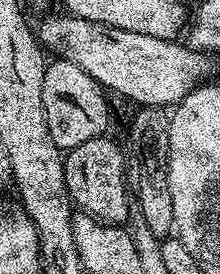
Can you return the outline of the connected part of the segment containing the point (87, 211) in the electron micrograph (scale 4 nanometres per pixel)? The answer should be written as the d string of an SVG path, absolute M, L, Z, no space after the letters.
M104 134L97 138L89 138L89 142L81 142L81 146L70 149L63 161L65 170L65 186L71 196L72 205L82 215L92 216L103 224L123 226L128 223L133 211L133 204L127 201L129 196L129 172L123 165L124 149Z

